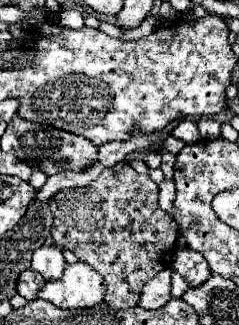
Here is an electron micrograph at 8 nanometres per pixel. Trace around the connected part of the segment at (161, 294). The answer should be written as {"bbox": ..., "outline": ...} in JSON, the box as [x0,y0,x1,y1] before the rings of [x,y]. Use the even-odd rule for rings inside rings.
{"bbox":[138,270,172,308],"outline":[[[162,270],[160,276],[154,276],[140,294],[138,306],[140,308],[162,308],[172,296],[170,296],[170,270]]]}

